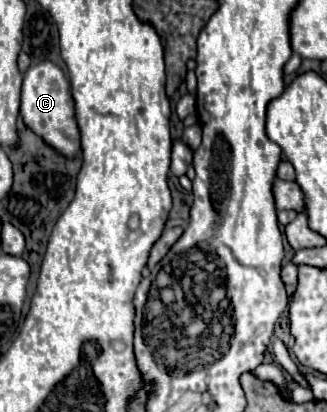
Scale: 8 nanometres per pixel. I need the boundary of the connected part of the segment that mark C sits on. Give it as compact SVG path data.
M50 60L30 66L26 70L24 82L22 82L20 116L24 118L24 124L28 128L32 128L38 136L42 136L52 148L56 148L64 156L74 156L80 150L80 132L78 132L78 126L74 120L70 84L68 84L64 72Z

